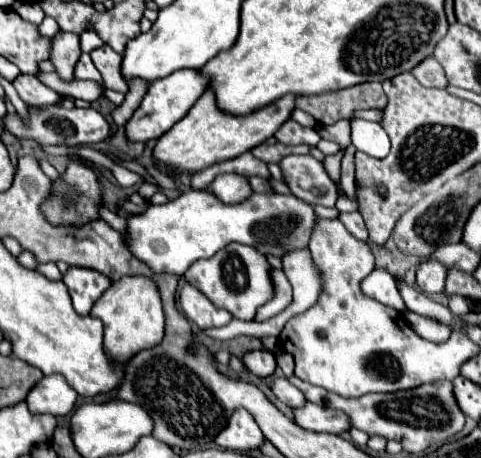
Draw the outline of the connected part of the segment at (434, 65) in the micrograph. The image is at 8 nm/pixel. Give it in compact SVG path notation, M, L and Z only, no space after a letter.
M428 56L420 62L420 66L416 66L412 70L412 74L418 78L418 82L422 86L428 88L446 88L446 78L444 78L444 70L440 66L440 62L434 56Z

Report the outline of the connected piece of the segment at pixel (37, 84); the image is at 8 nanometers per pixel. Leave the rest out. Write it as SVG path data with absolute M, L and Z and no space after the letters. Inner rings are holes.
M20 74L18 78L12 80L18 96L32 106L48 106L48 104L56 104L60 102L60 94L54 92L52 88L48 88L46 84L42 84L36 76L30 74Z

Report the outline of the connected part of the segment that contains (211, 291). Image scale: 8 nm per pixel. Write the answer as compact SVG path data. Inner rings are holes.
M230 242L214 258L194 262L186 270L184 278L188 284L198 288L202 294L206 294L216 306L230 310L234 318L252 320L258 306L266 304L274 294L268 268L270 264L266 262L266 256L260 254L256 248L244 246L240 242Z

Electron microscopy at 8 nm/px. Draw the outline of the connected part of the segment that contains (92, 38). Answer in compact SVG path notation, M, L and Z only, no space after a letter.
M82 32L80 34L80 48L82 52L92 52L94 48L100 48L104 42L96 32Z

